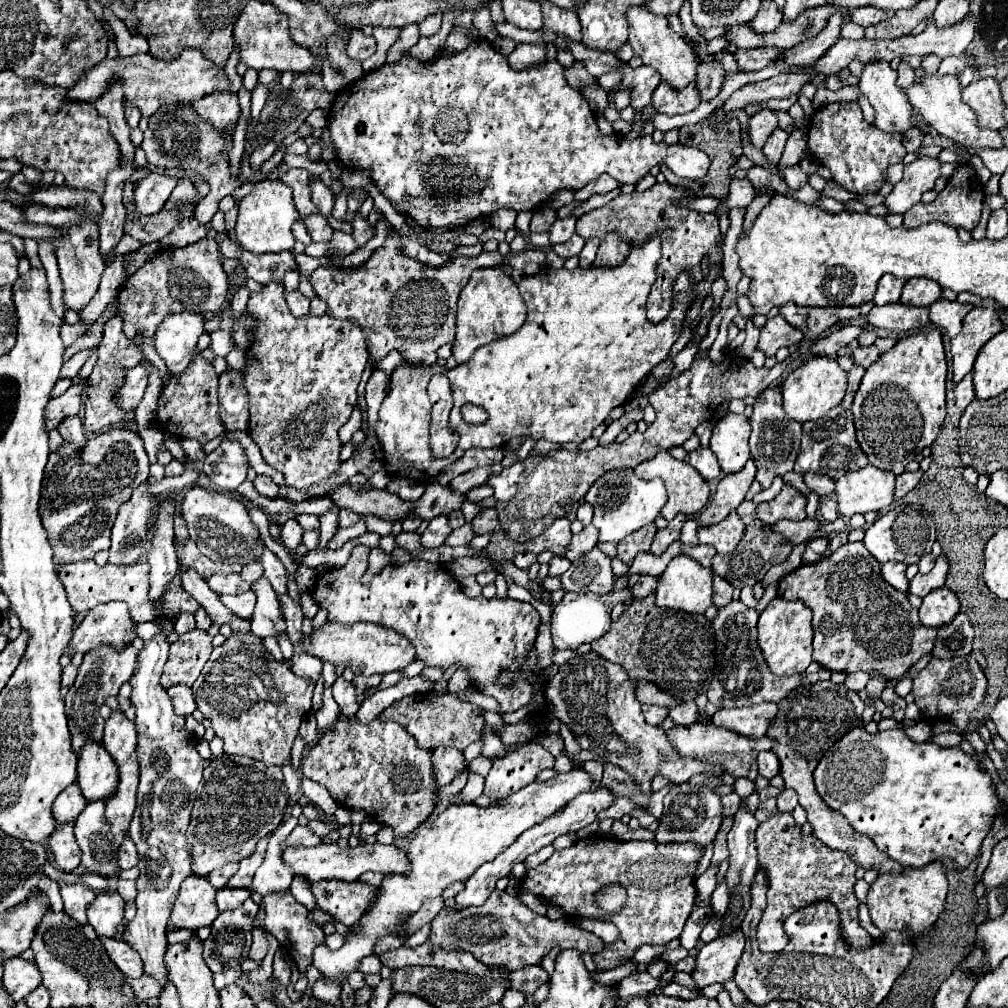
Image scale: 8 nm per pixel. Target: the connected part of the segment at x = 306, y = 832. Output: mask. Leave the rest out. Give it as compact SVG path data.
M297 826L283 842L281 842L281 850L285 852L287 848L295 848L295 846L317 846L321 844L323 838L313 834L307 826Z

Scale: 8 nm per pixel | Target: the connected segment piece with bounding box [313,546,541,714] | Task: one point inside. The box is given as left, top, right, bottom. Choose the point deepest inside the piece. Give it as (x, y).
(420, 600)

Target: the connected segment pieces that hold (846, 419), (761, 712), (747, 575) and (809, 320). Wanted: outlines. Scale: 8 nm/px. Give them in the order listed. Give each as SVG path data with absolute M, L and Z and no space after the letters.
M841 404L831 408L825 416L821 416L819 420L811 420L803 424L803 436L801 436L801 452L795 460L795 472L805 474L805 472L817 472L817 474L825 474L831 476L833 480L841 478L845 472L853 472L853 470L861 470L865 468L867 456L861 452L857 438L855 438L855 426L853 426L853 416L847 408L843 408Z
M763 702L749 708L721 708L713 716L713 724L735 730L741 736L765 736L771 722L777 718L779 706Z
M753 520L751 524L747 524L745 536L739 542L739 546L731 552L731 554L717 554L713 558L713 566L711 570L715 574L719 574L721 578L729 580L729 584L733 584L735 588L743 588L743 586L755 586L757 582L763 580L763 576L767 574L767 570L775 564L781 564L789 558L793 550L793 544L789 544L789 540L785 540L781 534L773 532L769 528L769 524L761 522L761 520Z
M789 302L781 306L781 316L785 316L785 320L797 330L801 330L807 338L815 340L835 322L857 318L859 308L803 308Z

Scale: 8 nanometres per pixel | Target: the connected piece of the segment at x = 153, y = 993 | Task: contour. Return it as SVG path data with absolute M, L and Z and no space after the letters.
M141 976L137 980L129 980L129 986L135 994L137 1000L149 1000L150 998L157 998L159 996L159 984L157 980L153 980L151 976Z

